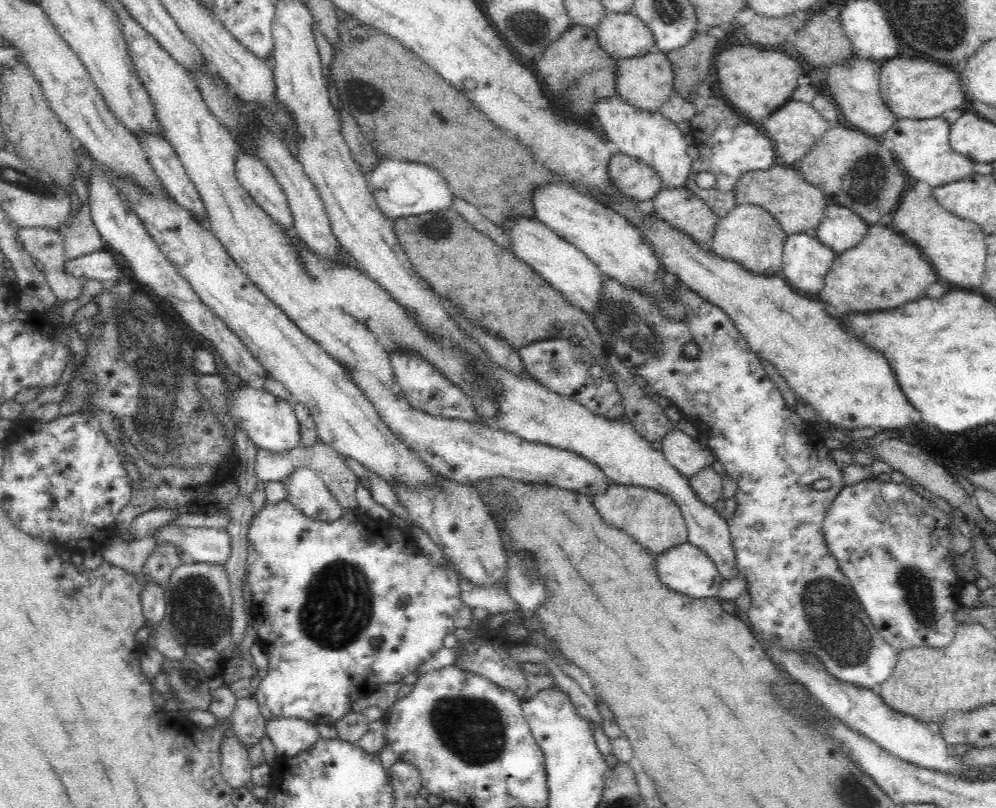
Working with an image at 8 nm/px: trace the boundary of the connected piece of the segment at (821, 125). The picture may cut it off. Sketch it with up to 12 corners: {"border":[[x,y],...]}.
{"border":[[791,99],[761,123],[784,165],[796,165],[832,124]]}

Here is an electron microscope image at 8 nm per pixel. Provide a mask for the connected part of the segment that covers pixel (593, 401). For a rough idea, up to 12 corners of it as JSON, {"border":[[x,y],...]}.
{"border":[[530,342],[527,376],[606,420],[625,416],[616,383],[583,344]]}

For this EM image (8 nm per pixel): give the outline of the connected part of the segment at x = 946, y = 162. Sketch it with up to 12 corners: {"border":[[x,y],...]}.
{"border":[[942,116],[900,118],[882,140],[910,178],[962,180],[975,162],[952,150]]}

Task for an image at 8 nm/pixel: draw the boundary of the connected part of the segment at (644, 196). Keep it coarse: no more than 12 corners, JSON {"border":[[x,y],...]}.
{"border":[[621,152],[607,173],[618,192],[650,200],[662,189],[651,166]]}

